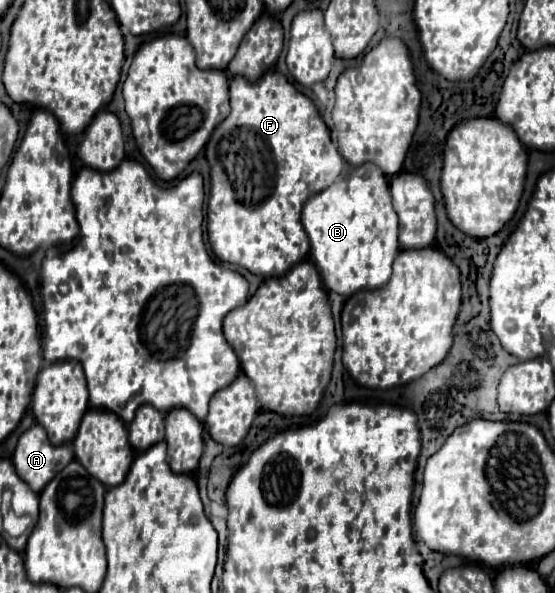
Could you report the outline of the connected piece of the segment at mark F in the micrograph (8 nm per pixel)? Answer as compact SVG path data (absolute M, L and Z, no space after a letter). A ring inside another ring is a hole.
M265 71L257 83L231 79L229 95L231 113L215 127L205 145L205 157L211 167L211 193L207 203L209 243L221 261L241 265L263 277L279 277L307 257L309 237L301 227L303 203L339 179L343 159L335 143L331 143L329 127L319 115L315 103L299 93L285 75Z

